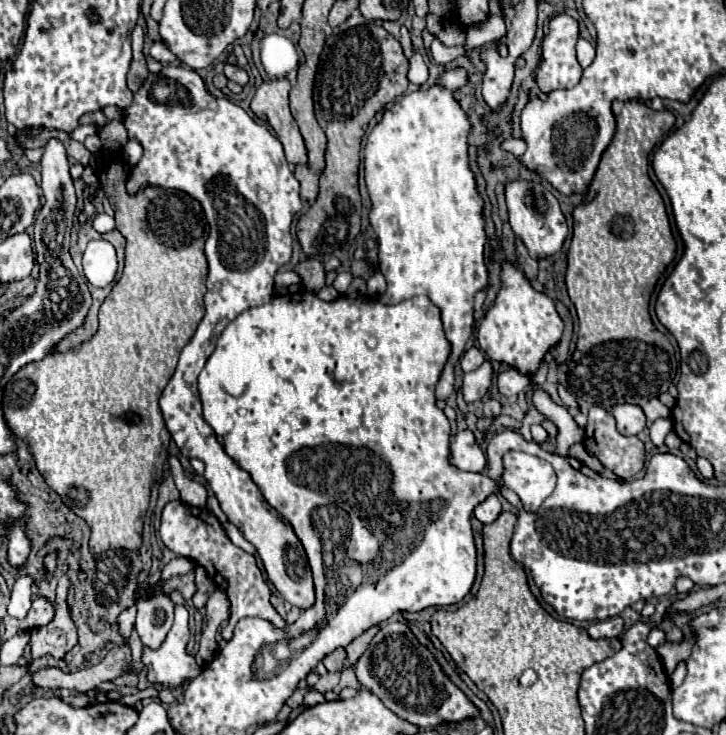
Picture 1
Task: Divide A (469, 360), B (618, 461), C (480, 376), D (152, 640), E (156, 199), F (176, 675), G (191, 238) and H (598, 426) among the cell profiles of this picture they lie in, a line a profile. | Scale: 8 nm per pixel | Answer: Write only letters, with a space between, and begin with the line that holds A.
A
B H
C
D
E G
F

